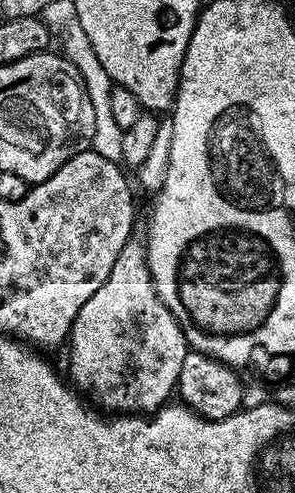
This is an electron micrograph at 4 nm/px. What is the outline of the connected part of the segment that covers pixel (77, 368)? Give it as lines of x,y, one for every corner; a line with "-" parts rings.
131,239
122,247
122,251
119,252
118,259
115,260
114,267
111,268
110,275
102,283
102,287
98,288
98,291
95,291
94,295
90,295
90,299
86,299
86,303
82,303
82,311
78,311
78,315
72,324
72,332
70,334
71,345
71,384
81,394
87,395
93,406
99,407
101,410
107,411
112,415
151,415
171,398
168,396
173,396
175,385
178,383
178,375
182,371
182,359
186,359
186,355
190,352
190,346
184,337
184,332
180,330
180,324
177,323
171,310
162,303
162,299
154,287
152,276
150,275
150,267
148,266
148,246
143,240

